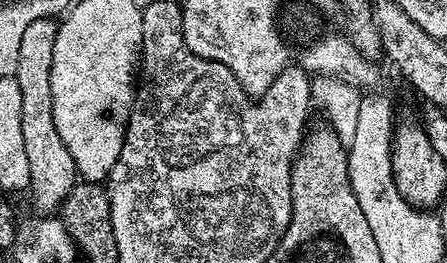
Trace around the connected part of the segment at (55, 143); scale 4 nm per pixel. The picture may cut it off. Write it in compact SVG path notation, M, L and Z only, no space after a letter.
M41 16L27 26L19 45L16 75L19 94L23 94L23 147L27 150L29 167L28 191L33 192L33 204L43 212L41 214L56 213L67 194L79 183L75 158L71 158L71 150L63 146L63 138L59 138L59 130L55 130L55 110L51 102L51 62L55 58L57 25L56 19Z

